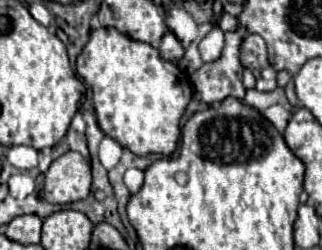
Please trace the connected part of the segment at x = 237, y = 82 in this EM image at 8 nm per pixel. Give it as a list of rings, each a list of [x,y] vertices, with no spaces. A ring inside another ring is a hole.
[[[241,22],[233,32],[225,32],[225,48],[219,60],[203,64],[193,76],[191,84],[195,88],[195,96],[203,102],[219,102],[227,96],[243,100],[245,88],[241,84],[243,66],[239,60],[241,42],[245,40],[247,30]]]

